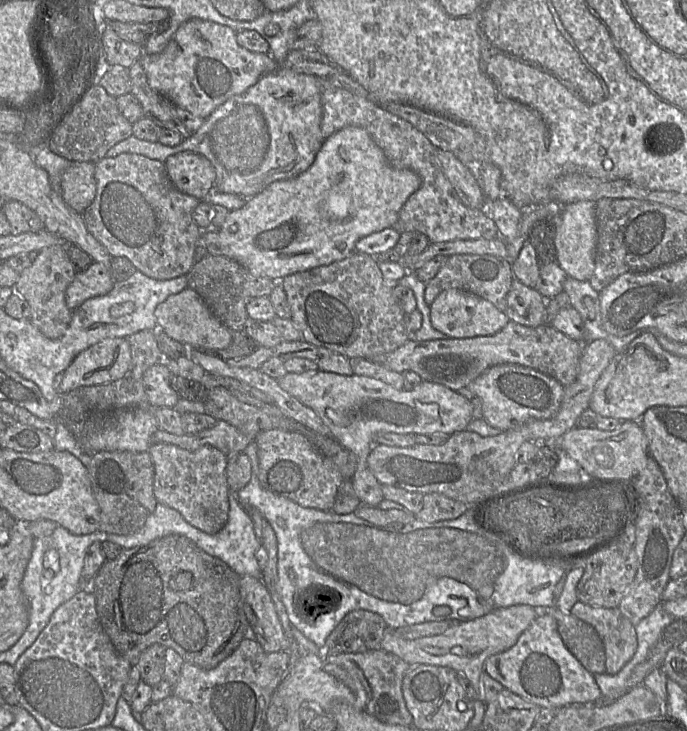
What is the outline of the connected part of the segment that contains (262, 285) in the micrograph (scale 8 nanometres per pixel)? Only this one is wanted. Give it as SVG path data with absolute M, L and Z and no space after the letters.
M207 254L195 262L186 274L188 288L194 290L205 302L211 313L232 331L244 329L248 320L246 305L256 297L269 297L277 280L251 274L237 261L223 255Z

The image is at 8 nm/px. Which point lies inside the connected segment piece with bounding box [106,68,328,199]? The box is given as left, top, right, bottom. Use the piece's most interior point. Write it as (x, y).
(271, 132)

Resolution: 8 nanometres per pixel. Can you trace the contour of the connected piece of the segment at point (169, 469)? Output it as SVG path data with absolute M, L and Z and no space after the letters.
M168 443L151 444L148 453L153 462L153 494L157 502L177 510L189 524L205 533L219 532L229 512L227 456L210 445L189 451Z

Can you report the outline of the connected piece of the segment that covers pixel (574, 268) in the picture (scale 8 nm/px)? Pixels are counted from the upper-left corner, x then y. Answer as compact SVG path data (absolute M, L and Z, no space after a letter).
M589 200L565 204L560 215L554 220L556 262L567 276L588 281L595 269L597 229L595 202Z

